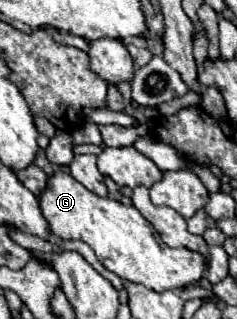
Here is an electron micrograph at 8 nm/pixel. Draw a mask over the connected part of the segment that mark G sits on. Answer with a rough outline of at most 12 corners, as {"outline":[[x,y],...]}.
{"outline":[[62,170],[38,202],[52,236],[86,242],[122,280],[196,284],[202,254],[168,248],[134,206]]}

